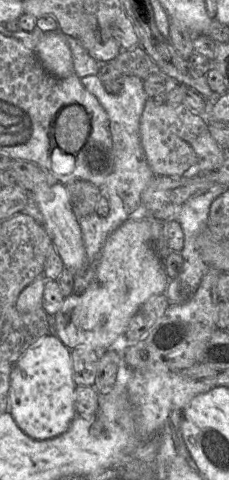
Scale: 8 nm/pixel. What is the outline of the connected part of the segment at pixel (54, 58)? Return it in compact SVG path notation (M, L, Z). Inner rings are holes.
M60 31L45 32L34 51L43 68L50 74L65 78L74 73L71 50L66 36Z

